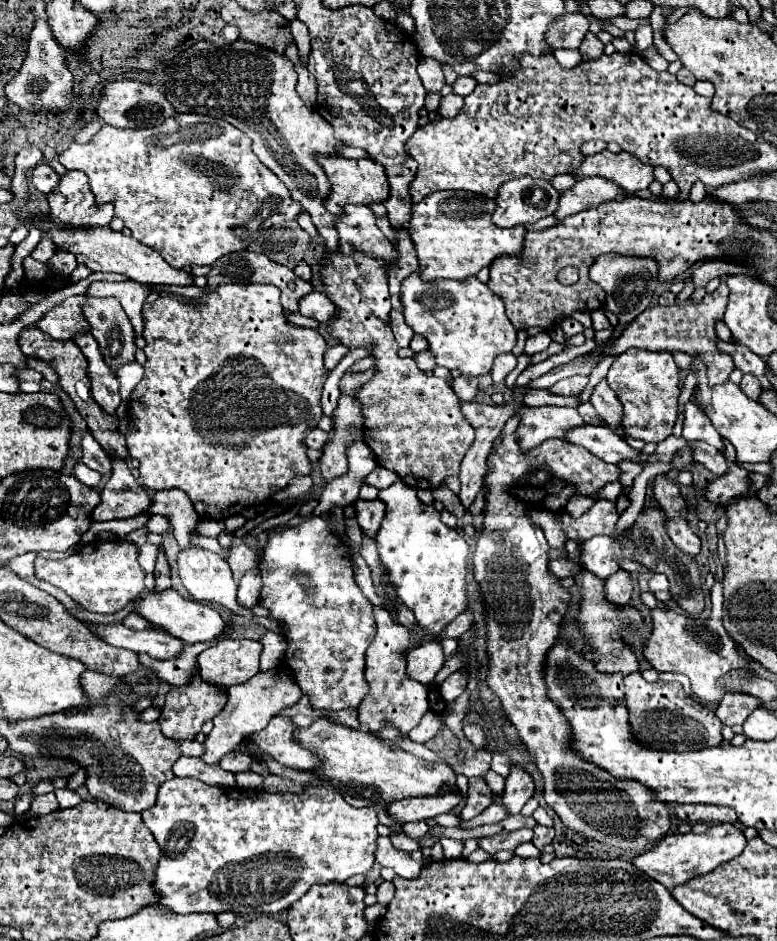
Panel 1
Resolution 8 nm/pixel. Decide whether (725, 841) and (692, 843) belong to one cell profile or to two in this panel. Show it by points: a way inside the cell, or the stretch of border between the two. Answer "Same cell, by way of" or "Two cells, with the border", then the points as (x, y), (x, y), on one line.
Same cell, by way of (709, 844)

